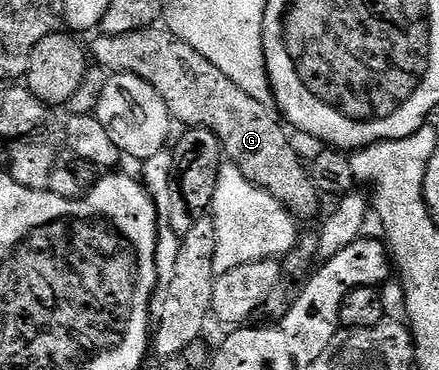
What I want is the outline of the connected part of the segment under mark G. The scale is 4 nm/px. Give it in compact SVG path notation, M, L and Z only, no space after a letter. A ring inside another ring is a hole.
M148 28L121 36L100 33L95 37L99 38L93 39L91 46L89 42L94 65L104 66L108 75L132 74L149 83L157 96L165 100L176 123L184 122L184 127L213 132L223 148L226 161L237 167L241 176L248 178L257 188L272 194L296 219L311 218L318 212L321 193L315 187L308 167L305 164L303 167L287 135L288 127L268 103L253 100L249 92L241 92L221 68L209 64L201 52L185 44L185 40L169 29Z

